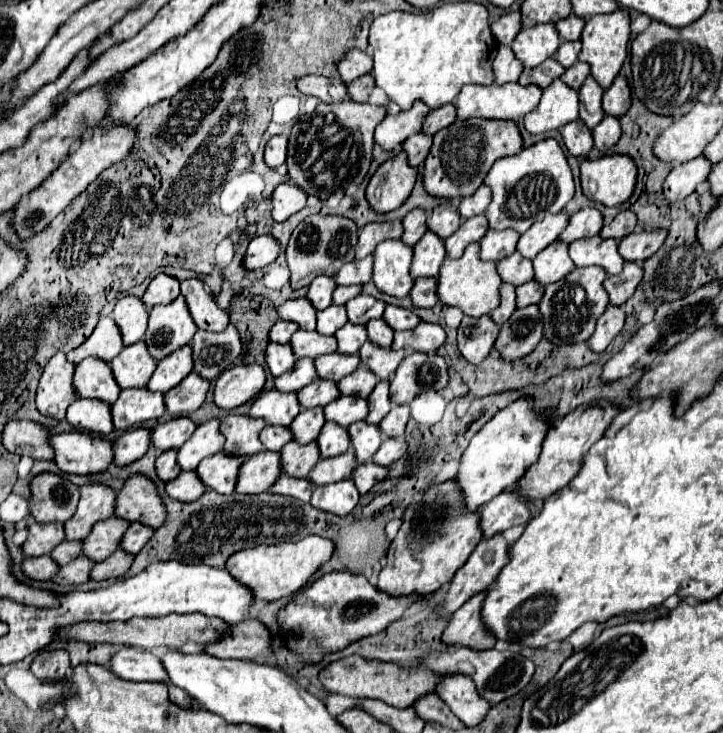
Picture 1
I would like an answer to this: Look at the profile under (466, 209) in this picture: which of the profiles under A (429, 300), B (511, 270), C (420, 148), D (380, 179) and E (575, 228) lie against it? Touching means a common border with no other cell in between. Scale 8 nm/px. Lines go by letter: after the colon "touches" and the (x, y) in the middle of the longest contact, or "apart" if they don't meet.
A: apart
B: apart
C: apart
D: apart
E: apart

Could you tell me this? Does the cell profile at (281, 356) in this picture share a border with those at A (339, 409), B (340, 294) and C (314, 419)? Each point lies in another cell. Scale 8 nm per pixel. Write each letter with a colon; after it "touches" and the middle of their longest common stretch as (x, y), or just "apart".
A: apart
B: apart
C: apart

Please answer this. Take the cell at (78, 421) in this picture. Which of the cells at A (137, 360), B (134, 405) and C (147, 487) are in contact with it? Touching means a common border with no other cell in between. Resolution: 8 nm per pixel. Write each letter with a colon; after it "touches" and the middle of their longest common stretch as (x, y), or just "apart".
A: apart
B: touches (111, 418)
C: apart

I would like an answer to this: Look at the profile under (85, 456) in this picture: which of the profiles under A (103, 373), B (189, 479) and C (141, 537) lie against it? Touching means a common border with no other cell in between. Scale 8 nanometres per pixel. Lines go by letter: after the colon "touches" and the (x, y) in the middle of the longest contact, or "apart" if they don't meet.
A: apart
B: apart
C: apart

